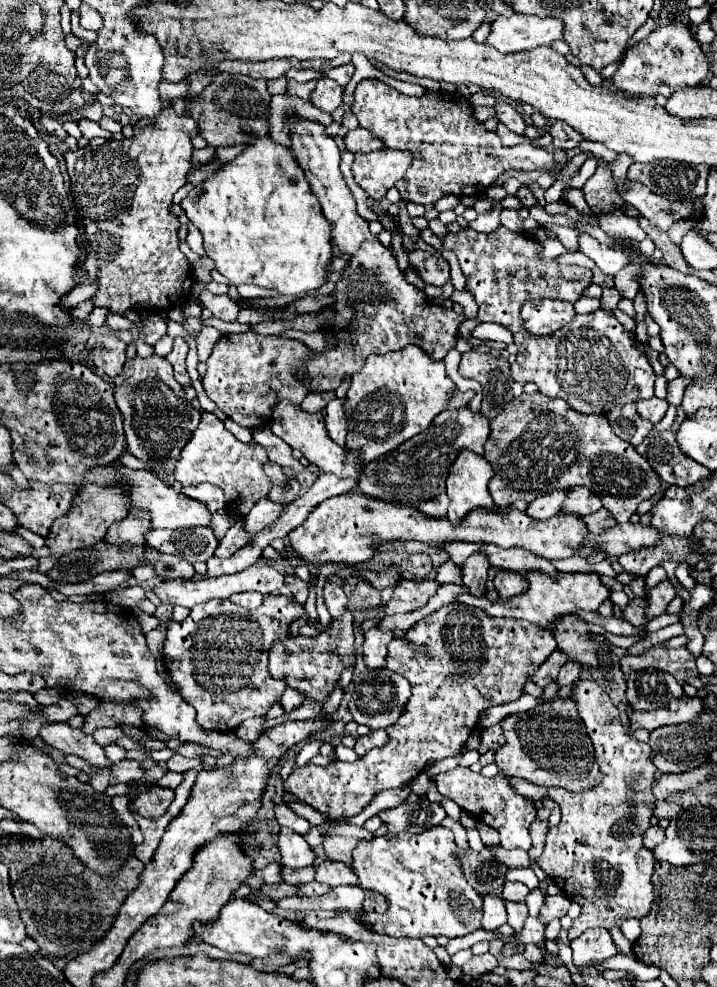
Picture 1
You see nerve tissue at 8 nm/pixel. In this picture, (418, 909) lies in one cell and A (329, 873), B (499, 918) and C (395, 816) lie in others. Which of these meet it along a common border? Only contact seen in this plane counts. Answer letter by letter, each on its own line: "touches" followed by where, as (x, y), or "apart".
A: touches (354, 872)
B: touches (480, 912)
C: touches (413, 833)

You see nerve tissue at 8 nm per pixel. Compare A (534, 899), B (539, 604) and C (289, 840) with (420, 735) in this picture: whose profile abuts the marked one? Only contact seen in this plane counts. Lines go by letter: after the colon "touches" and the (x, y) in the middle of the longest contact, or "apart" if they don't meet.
A: apart
B: touches (511, 617)
C: apart

